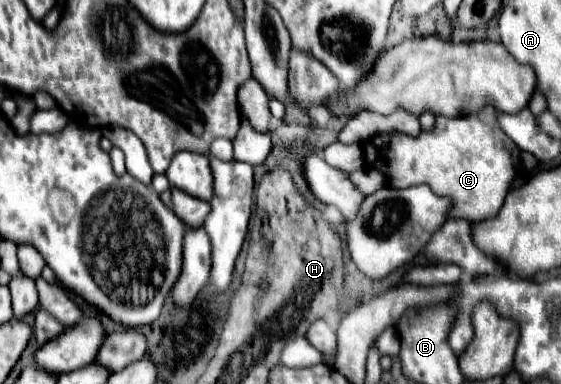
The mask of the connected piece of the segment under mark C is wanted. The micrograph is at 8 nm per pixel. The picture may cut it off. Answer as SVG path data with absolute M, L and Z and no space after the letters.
M492 107L482 109L476 115L466 115L458 119L448 119L448 117L438 117L436 127L432 131L422 131L418 137L408 137L408 135L392 135L388 143L388 167L384 169L386 181L390 187L402 189L402 187L412 187L412 185L428 185L436 195L450 197L454 207L450 211L450 217L462 217L470 221L482 221L494 217L504 203L504 197L508 193L508 187L512 183L515 175L520 176L525 170L520 170L521 159L517 145L512 143L496 125L498 111Z

